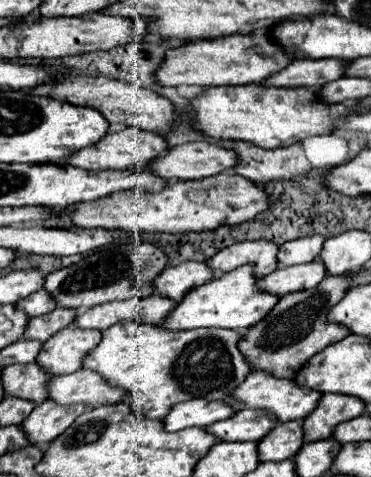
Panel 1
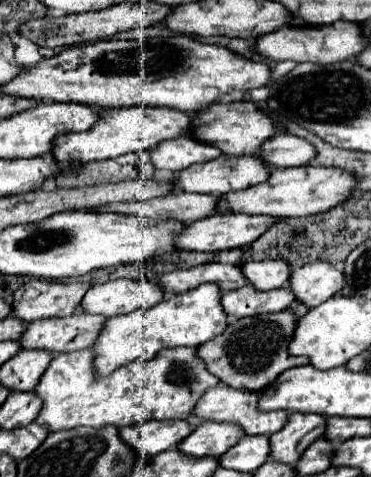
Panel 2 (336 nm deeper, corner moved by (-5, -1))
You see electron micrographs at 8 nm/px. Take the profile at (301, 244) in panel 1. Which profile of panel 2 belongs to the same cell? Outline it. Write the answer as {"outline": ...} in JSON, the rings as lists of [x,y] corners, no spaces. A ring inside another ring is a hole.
{"outline":[[[249,261],[243,265],[243,275],[259,291],[287,287],[291,279],[291,265],[285,261]]]}

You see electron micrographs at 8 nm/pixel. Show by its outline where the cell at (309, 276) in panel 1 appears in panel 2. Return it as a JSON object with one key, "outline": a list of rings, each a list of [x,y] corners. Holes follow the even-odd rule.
{"outline":[[[245,285],[237,291],[229,291],[223,295],[221,305],[227,315],[235,317],[253,317],[261,313],[283,311],[295,301],[295,293],[289,287],[259,291],[251,285]]]}

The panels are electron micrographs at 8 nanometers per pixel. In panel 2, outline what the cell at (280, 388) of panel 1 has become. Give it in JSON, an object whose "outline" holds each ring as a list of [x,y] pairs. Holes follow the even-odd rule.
{"outline":[[[213,387],[209,389],[197,403],[197,407],[193,409],[195,415],[203,417],[203,419],[211,419],[211,421],[229,421],[229,423],[239,423],[247,435],[273,435],[277,433],[277,429],[283,429],[285,421],[287,421],[287,413],[261,413],[261,409],[257,409],[257,393],[253,391],[241,391],[241,389],[233,389],[233,387]]]}

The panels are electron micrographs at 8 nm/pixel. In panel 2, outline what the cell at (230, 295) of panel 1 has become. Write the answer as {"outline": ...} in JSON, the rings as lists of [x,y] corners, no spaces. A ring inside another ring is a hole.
{"outline":[[[199,285],[197,289],[177,293],[155,307],[107,319],[95,343],[95,367],[101,375],[107,375],[139,357],[151,359],[163,347],[199,347],[201,343],[221,335],[225,327],[227,313],[221,309],[221,289],[217,289],[217,285]]]}

